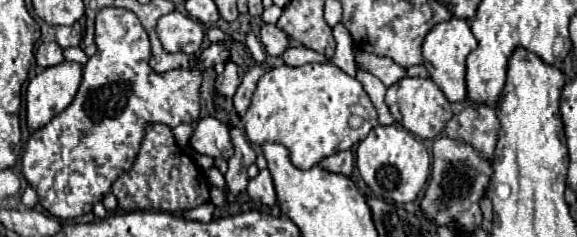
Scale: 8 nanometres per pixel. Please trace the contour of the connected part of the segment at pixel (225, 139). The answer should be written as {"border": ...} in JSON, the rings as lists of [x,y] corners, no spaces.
{"border":[[[215,117],[199,119],[195,123],[195,133],[191,137],[191,147],[201,155],[229,159],[233,155],[229,125],[215,119]]]}

